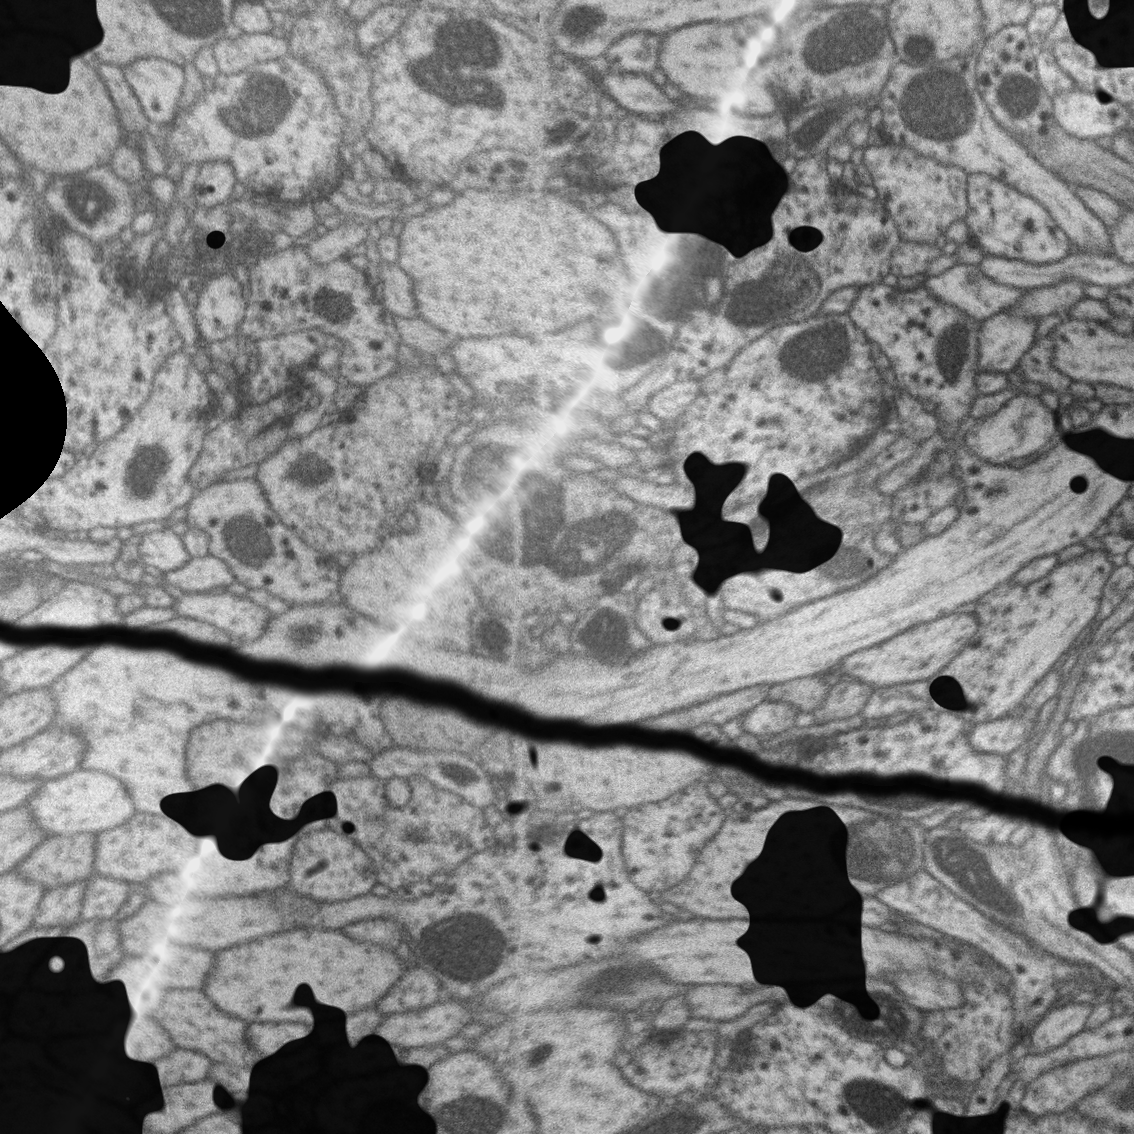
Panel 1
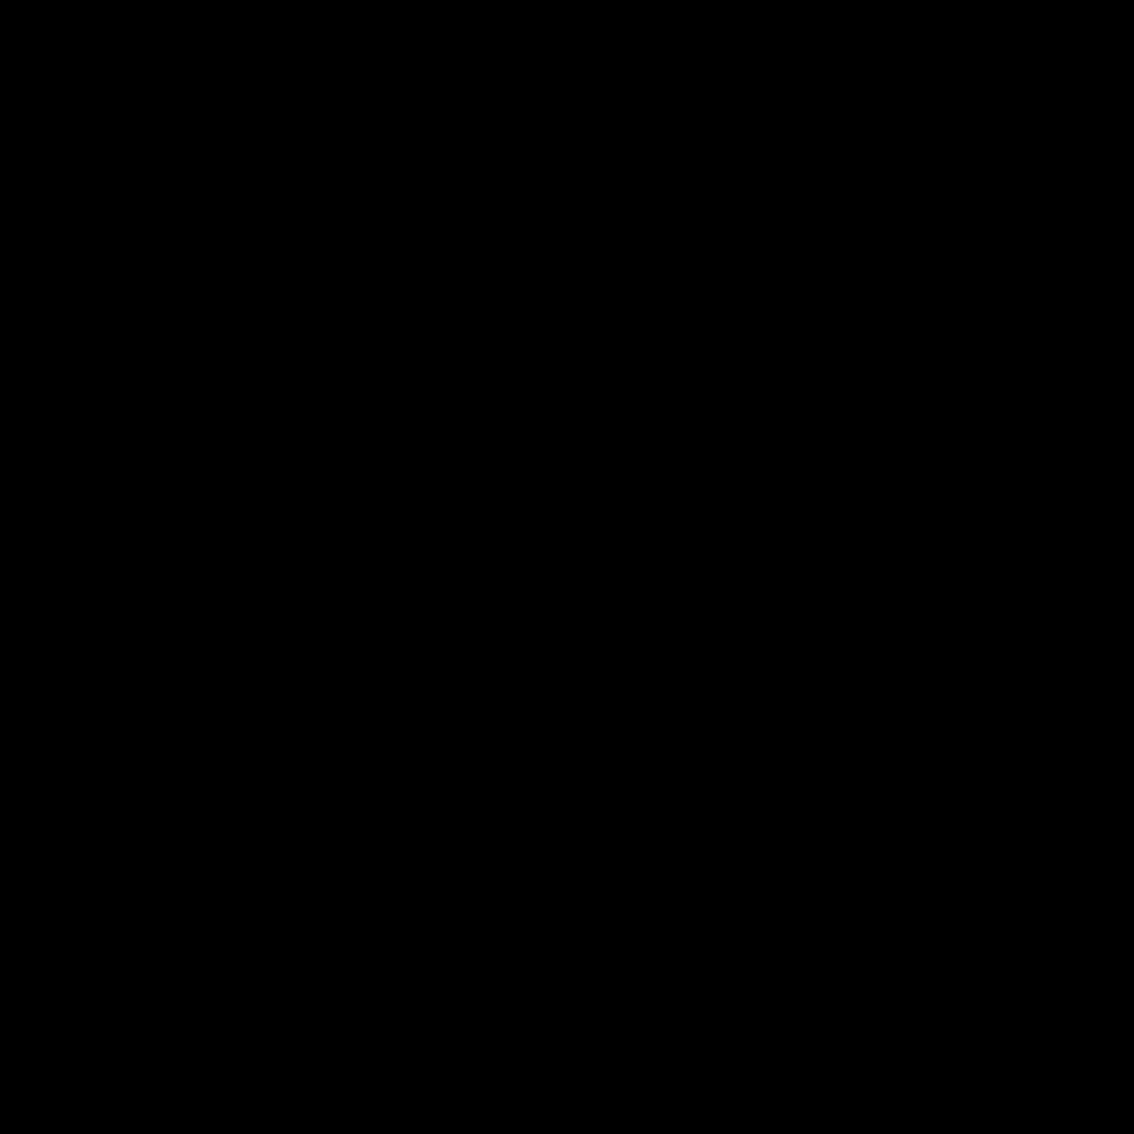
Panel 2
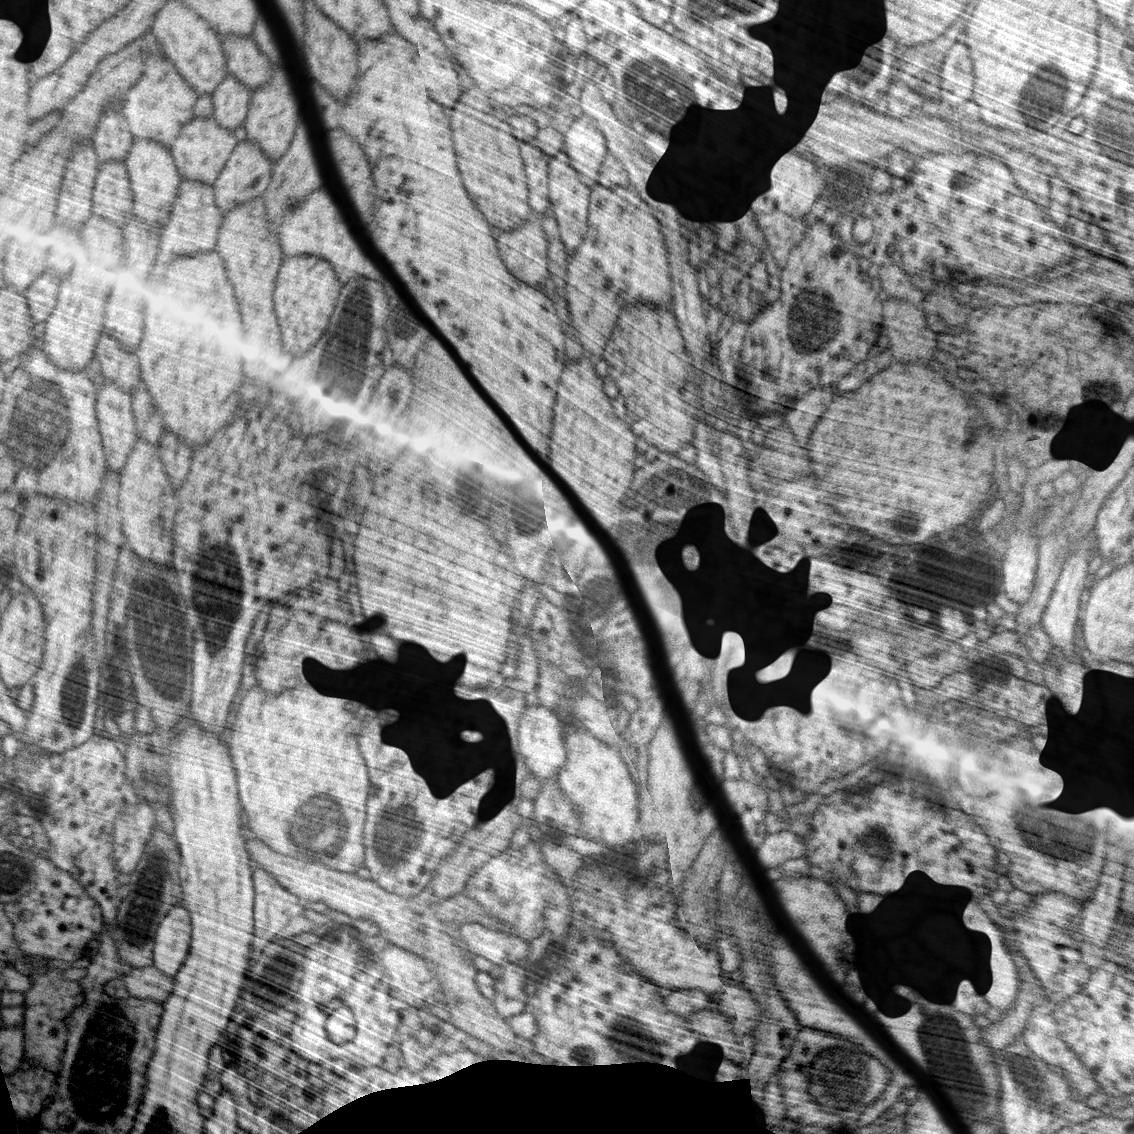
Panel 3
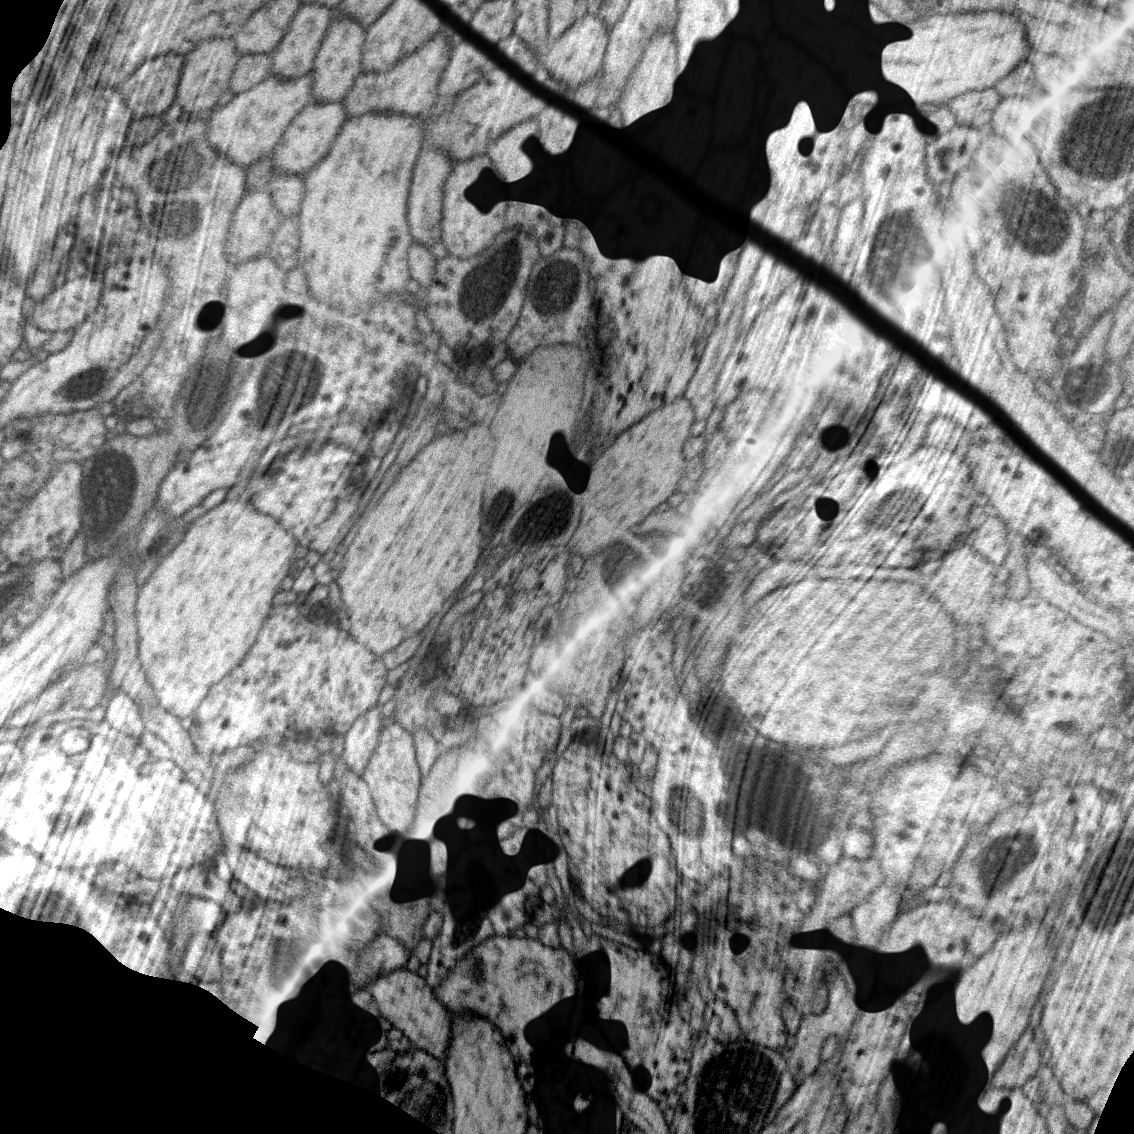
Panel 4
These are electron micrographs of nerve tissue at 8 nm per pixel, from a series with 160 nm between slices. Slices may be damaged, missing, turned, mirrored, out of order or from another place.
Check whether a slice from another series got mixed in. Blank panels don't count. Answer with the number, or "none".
none

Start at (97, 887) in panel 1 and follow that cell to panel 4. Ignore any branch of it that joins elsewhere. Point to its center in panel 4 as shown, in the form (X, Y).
(493, 20)

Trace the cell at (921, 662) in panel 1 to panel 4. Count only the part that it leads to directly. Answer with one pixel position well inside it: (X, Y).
(392, 776)

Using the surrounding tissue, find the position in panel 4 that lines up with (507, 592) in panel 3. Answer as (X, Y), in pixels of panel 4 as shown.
(455, 582)

